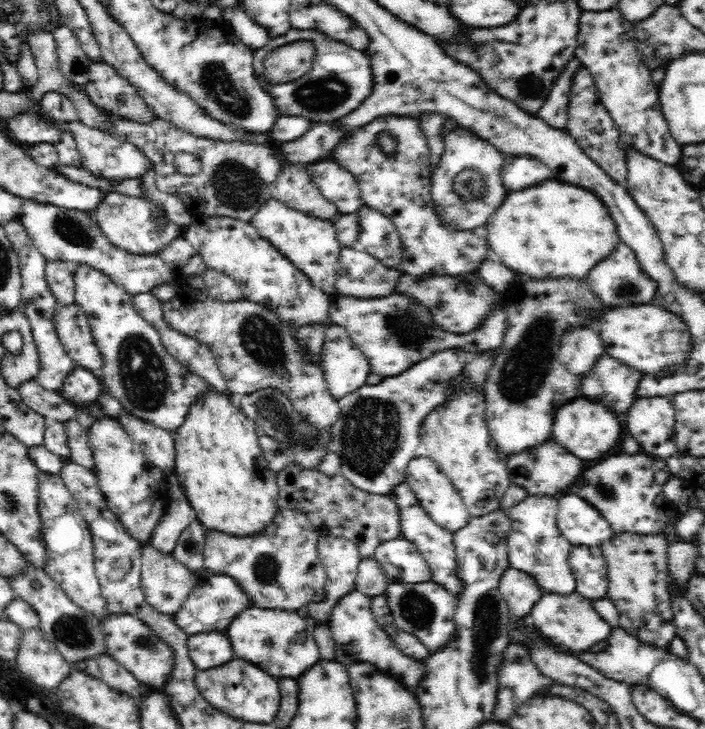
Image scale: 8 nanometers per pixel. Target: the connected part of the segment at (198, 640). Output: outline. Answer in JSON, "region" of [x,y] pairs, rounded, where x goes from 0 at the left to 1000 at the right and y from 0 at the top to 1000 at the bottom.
{"region":[[[295,867],[267,874],[267,892],[275,914],[292,919],[333,903],[326,874],[319,867]]]}

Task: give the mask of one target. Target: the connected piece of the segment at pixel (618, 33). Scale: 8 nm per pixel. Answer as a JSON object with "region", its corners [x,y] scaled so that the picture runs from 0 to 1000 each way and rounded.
{"region":[[[875,12],[845,18],[828,15],[823,25],[817,78],[826,84],[827,91],[840,103],[854,143],[870,162],[887,198],[899,202],[905,210],[919,213],[922,217],[929,217],[942,225],[957,229],[965,222],[967,203],[950,184],[948,169],[938,152],[935,121],[930,119],[930,114],[922,106],[925,92],[913,88],[912,80],[902,66],[901,55],[898,33],[887,27]]]}

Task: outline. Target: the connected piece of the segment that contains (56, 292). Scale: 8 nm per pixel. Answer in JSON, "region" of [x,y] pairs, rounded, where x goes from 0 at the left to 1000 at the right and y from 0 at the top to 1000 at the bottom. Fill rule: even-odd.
{"region":[[[102,358],[64,359],[64,383],[72,402],[84,417],[101,418],[106,416],[106,370],[111,362]]]}

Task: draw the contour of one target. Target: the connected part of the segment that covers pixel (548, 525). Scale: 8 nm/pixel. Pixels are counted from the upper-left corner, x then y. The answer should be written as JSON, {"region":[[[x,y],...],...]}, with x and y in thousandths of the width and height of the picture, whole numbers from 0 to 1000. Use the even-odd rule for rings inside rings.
{"region":[[[749,680],[721,700],[725,727],[721,733],[722,778],[750,787],[772,813],[811,815],[816,793],[807,775],[810,746],[790,723],[791,686],[780,680]]]}

